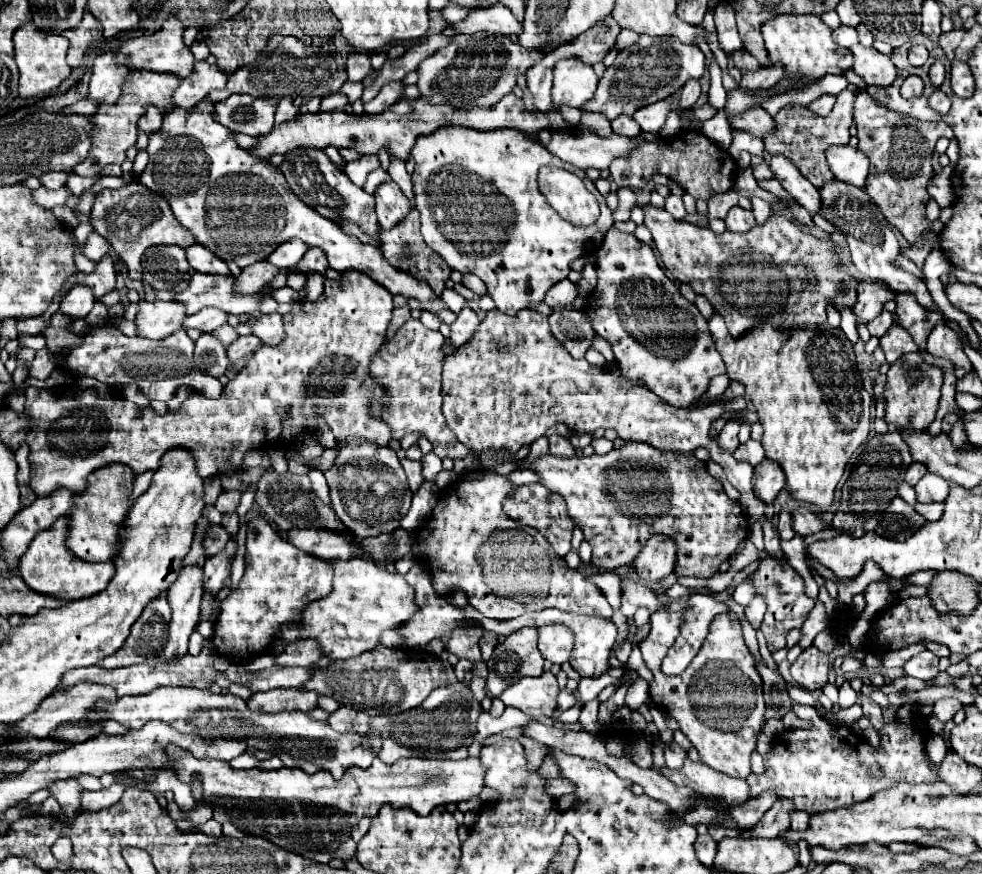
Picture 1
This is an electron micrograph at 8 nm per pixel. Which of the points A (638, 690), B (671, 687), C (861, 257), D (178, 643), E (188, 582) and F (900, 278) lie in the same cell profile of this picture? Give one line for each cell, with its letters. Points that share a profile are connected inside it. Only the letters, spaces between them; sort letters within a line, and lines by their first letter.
A
B
C F
D E

